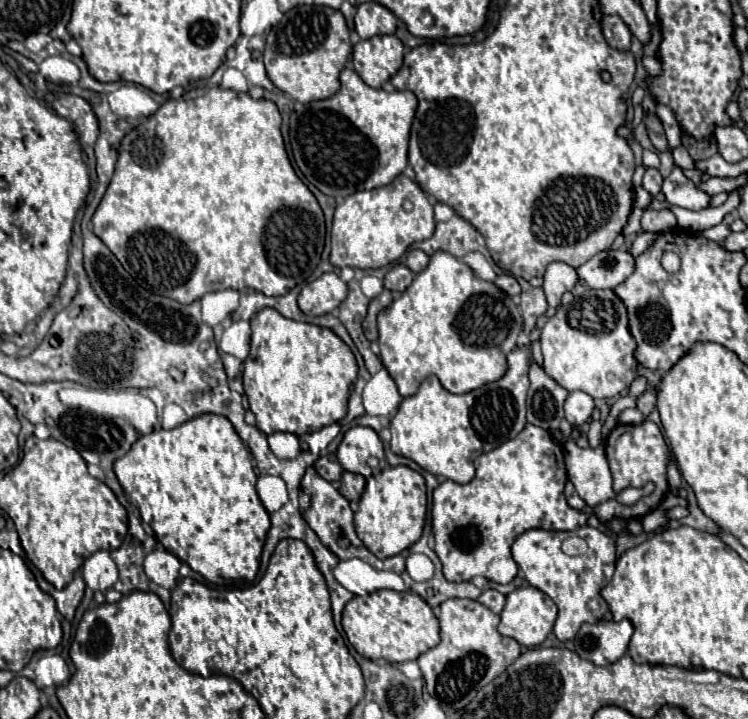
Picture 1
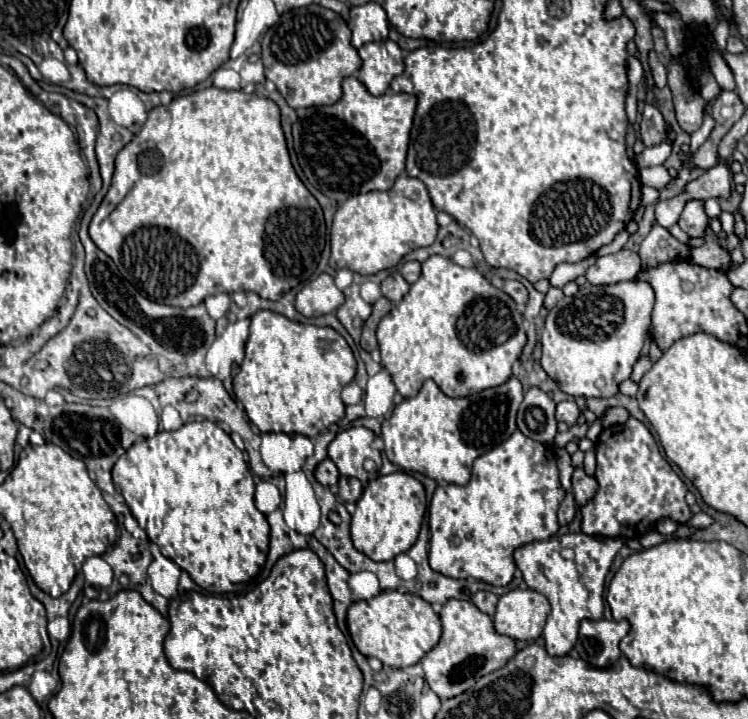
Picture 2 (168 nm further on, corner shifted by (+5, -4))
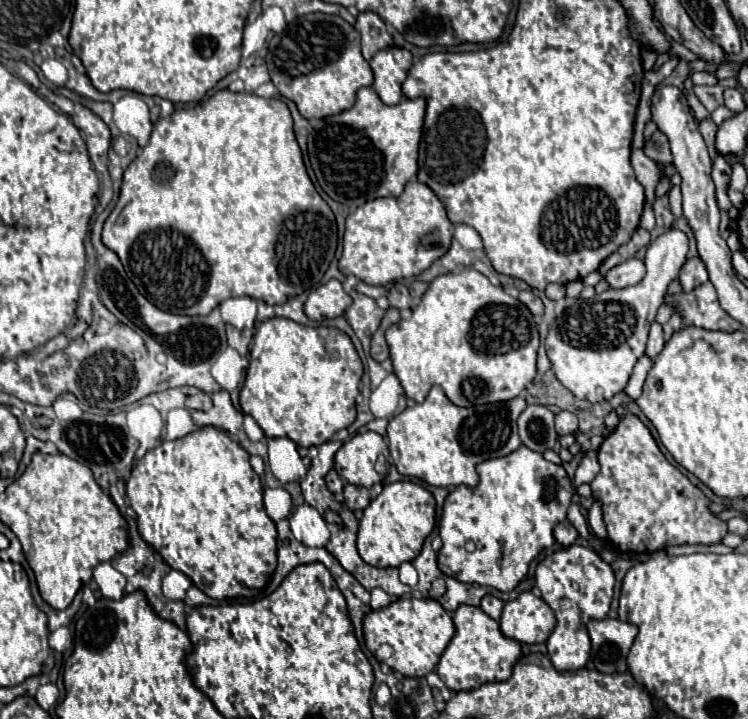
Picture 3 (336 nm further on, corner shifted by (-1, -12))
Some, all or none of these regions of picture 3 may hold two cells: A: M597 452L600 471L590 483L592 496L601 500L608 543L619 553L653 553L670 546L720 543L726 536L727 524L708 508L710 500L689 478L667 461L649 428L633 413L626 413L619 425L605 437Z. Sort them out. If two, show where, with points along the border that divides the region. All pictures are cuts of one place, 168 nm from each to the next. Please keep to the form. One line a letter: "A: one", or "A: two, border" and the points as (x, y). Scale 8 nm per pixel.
A: one

